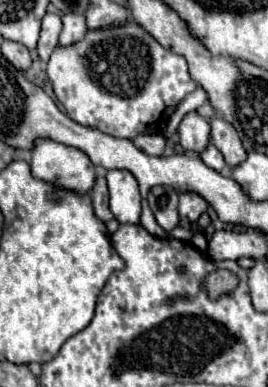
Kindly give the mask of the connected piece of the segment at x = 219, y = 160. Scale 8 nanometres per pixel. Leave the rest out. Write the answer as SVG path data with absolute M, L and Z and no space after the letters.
M209 145L209 147L201 153L201 159L203 159L205 165L209 165L209 167L215 169L215 171L223 171L223 167L225 167L225 159L223 159L221 151L217 151L217 147L213 147L213 145Z

